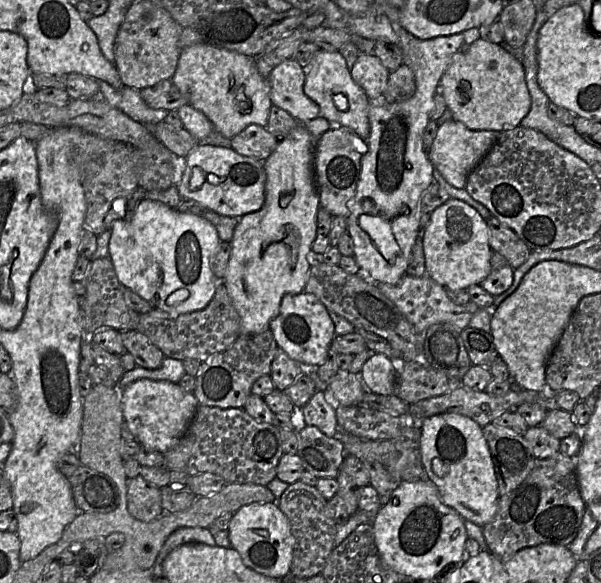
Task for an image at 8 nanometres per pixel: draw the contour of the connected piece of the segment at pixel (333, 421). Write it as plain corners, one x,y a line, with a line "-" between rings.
329,388
322,392
317,391
310,401
302,407
305,422
308,426
316,426
328,437
334,437
338,432
336,406
332,400

